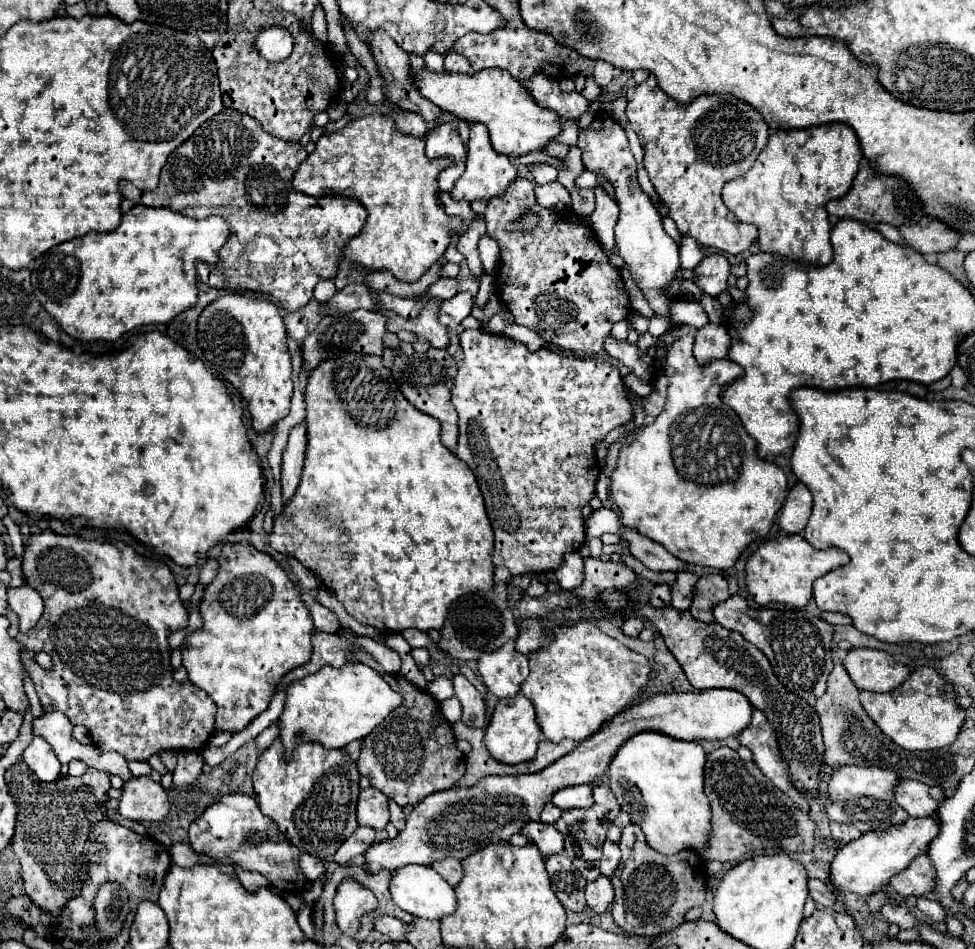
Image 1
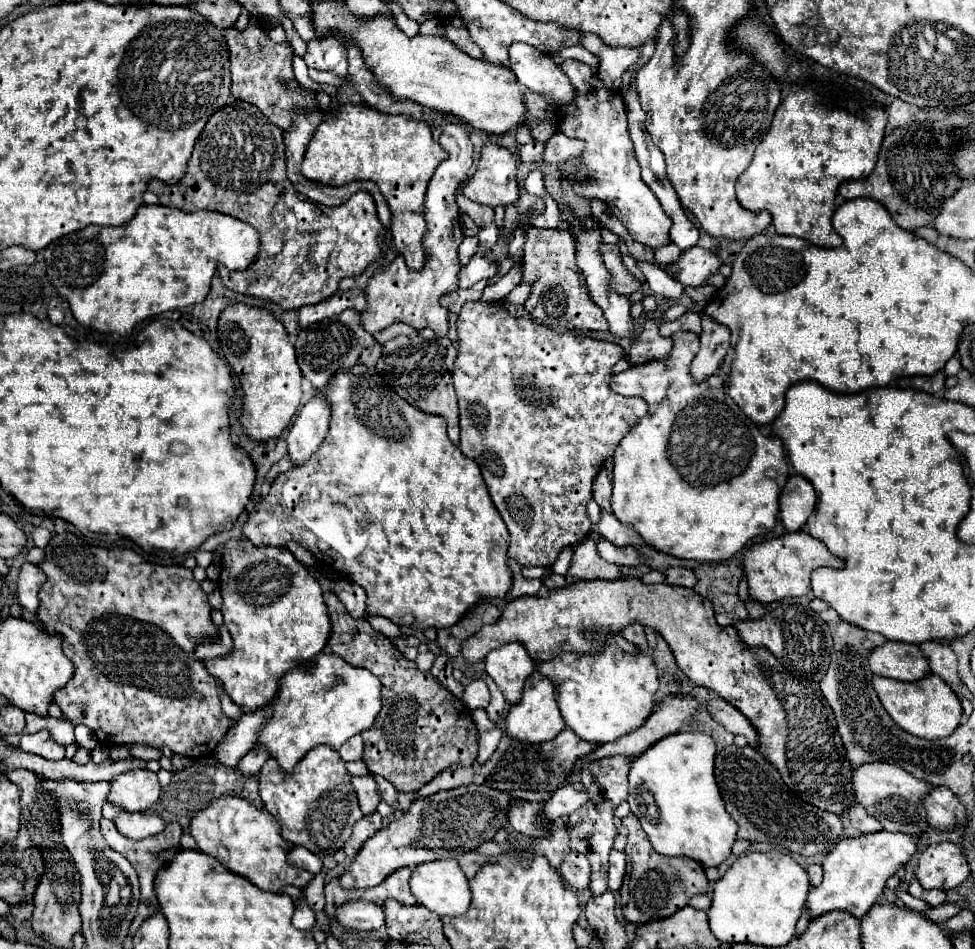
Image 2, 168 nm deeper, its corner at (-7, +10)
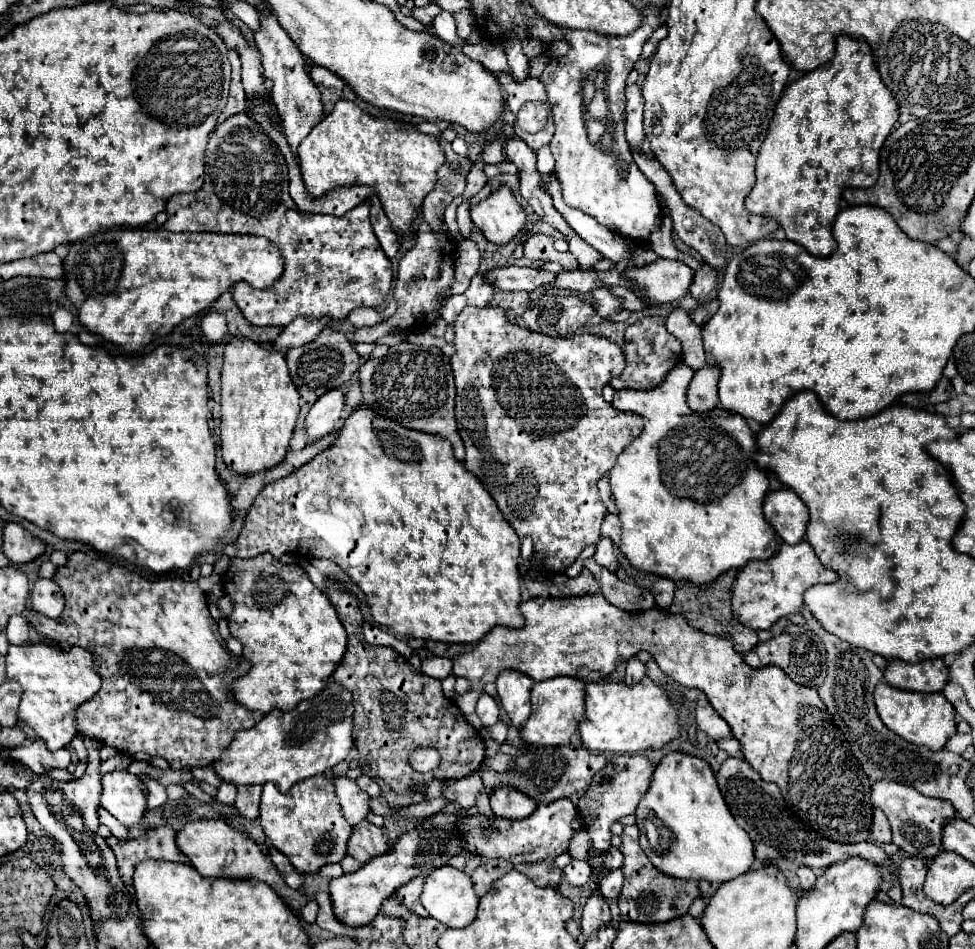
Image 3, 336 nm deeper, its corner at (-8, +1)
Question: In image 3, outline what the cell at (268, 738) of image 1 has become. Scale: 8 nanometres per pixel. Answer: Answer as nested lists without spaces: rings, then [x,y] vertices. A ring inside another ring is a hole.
[[[245,785],[245,789],[237,789],[235,799],[237,811],[247,819],[255,819],[259,815],[259,795],[261,795],[259,785]]]

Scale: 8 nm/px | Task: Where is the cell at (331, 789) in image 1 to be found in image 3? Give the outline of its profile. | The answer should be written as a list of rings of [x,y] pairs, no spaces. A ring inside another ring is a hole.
[[[329,773],[309,777],[293,785],[289,793],[281,793],[273,783],[263,785],[259,813],[263,831],[271,845],[285,853],[293,867],[297,867],[301,873],[317,873],[323,865],[339,863],[345,857],[347,839],[353,833],[353,825],[349,825],[341,813],[341,805],[333,789],[333,777],[335,775]]]

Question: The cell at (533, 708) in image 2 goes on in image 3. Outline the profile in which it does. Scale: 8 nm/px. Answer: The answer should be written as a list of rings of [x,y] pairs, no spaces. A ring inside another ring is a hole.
[[[553,677],[533,685],[531,691],[531,717],[521,727],[521,739],[525,745],[549,747],[549,745],[567,745],[577,733],[577,723],[583,719],[585,705],[585,683],[575,677]]]

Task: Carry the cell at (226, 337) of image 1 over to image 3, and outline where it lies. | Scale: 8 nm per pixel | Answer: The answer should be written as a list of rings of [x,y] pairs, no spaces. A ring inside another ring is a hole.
[[[229,335],[221,371],[221,455],[241,475],[281,463],[301,411],[301,395],[293,385],[285,355],[273,345]]]

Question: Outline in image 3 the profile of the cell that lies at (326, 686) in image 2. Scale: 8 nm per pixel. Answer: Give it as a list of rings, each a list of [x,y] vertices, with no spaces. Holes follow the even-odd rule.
[[[331,679],[319,695],[301,701],[293,711],[273,709],[253,729],[239,731],[213,767],[223,781],[233,781],[235,785],[263,785],[265,781],[273,781],[281,793],[287,793],[297,781],[325,773],[343,761],[353,741],[351,691]]]

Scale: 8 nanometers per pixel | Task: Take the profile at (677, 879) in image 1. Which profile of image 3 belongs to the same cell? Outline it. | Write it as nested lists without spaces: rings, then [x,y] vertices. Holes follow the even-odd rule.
[[[627,825],[623,827],[623,843],[621,843],[621,853],[623,853],[623,875],[625,875],[625,885],[619,895],[619,909],[621,909],[621,919],[623,921],[633,921],[633,923],[665,923],[675,917],[681,917],[689,911],[689,905],[701,895],[699,893],[699,883],[697,881],[677,881],[677,877],[669,877],[661,873],[649,857],[645,857],[641,845],[639,845],[639,829],[637,825]]]

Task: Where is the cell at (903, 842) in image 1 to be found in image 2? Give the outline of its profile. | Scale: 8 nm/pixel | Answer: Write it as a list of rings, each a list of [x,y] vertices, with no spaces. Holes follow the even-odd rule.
[[[886,830],[840,840],[832,848],[832,852],[826,854],[822,862],[824,868],[822,884],[810,888],[806,900],[806,910],[810,914],[810,920],[832,910],[846,910],[860,920],[884,892],[886,880],[916,854],[916,842],[918,838],[914,836],[886,834]]]

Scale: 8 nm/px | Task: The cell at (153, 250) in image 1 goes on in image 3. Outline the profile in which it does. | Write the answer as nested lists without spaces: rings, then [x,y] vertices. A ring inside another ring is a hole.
[[[113,229],[69,245],[67,255],[63,257],[63,291],[75,305],[81,325],[125,351],[139,351],[153,339],[153,335],[163,335],[185,317],[207,309],[235,281],[247,281],[255,289],[267,289],[267,285],[273,285],[273,281],[279,279],[281,271],[281,253],[265,237],[233,233],[171,233],[165,229]]]

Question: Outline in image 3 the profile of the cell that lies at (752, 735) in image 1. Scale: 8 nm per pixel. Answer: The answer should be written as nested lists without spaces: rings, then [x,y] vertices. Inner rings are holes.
[[[701,695],[697,701],[697,725],[715,741],[731,737],[731,729],[729,729],[727,721],[723,717],[719,717],[719,713],[711,707],[711,703],[707,701],[705,695]]]

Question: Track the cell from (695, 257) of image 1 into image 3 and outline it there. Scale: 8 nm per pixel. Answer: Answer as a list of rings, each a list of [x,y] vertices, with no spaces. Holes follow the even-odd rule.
[[[629,85],[625,89],[625,95],[627,95],[627,141],[631,147],[641,149],[645,141],[641,89],[637,85]]]

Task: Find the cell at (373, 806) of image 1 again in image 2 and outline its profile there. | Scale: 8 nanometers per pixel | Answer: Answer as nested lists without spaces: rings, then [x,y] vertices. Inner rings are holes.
[[[366,774],[362,778],[352,776],[352,788],[358,794],[358,804],[360,804],[362,814],[372,814],[376,810],[376,806],[380,804],[380,800],[382,800],[374,778],[370,774]]]

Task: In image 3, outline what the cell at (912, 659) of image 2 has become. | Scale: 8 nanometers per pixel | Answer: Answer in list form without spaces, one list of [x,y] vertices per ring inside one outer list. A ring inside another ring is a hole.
[[[891,659],[883,671],[889,685],[905,691],[919,693],[939,693],[949,681],[949,671],[943,659],[921,659],[917,663],[907,663],[901,659]]]

